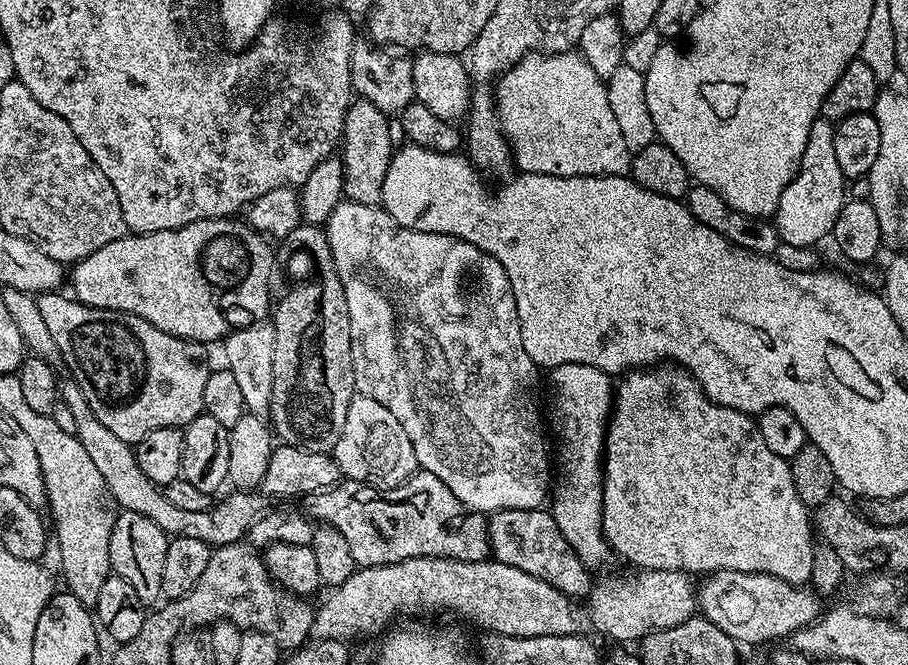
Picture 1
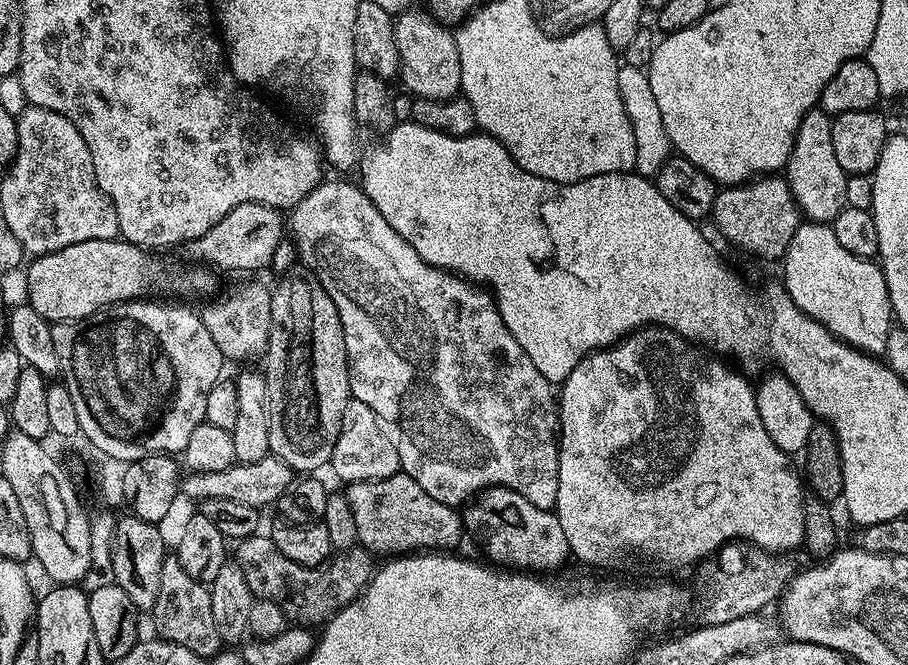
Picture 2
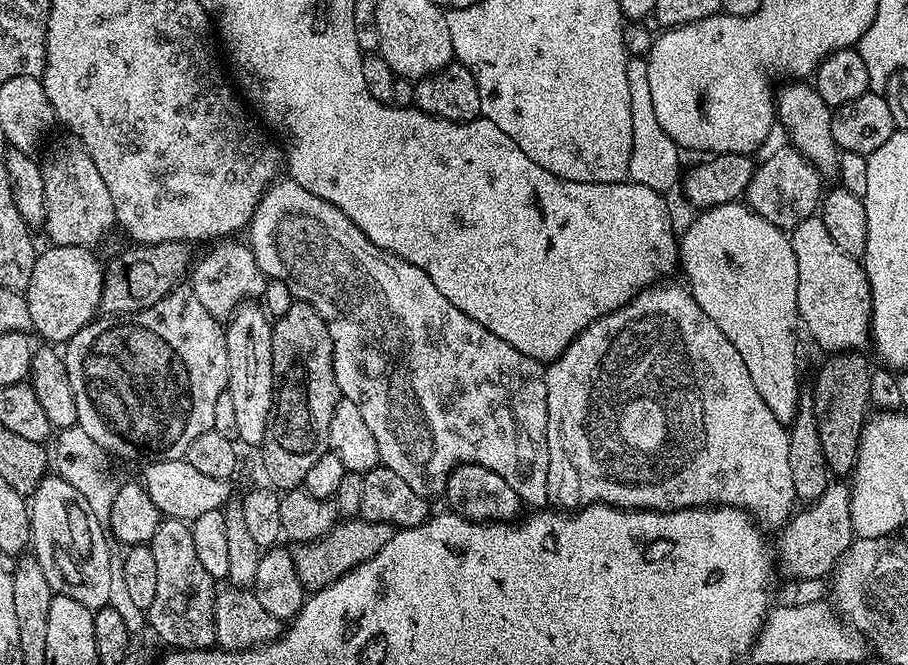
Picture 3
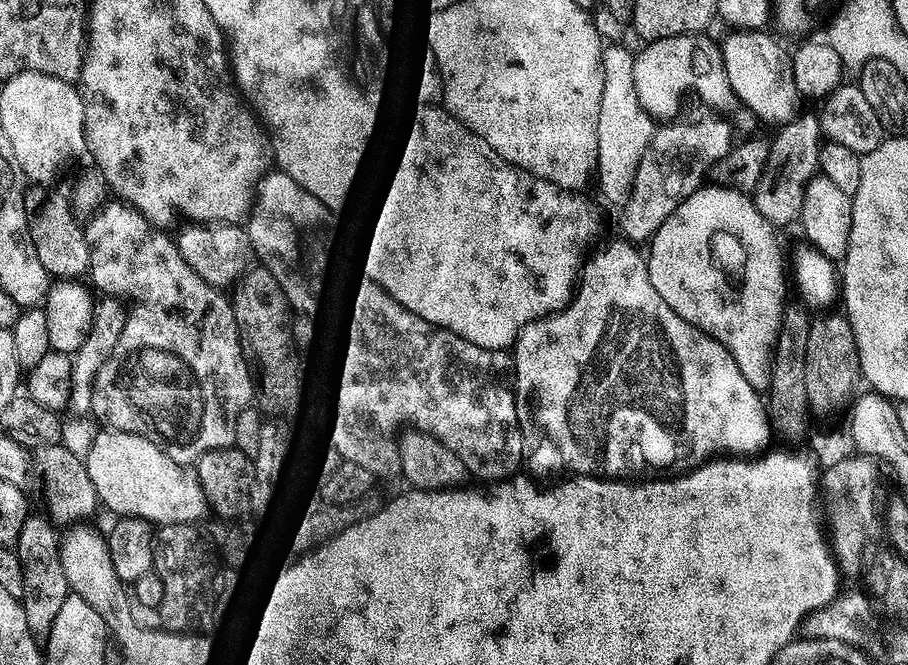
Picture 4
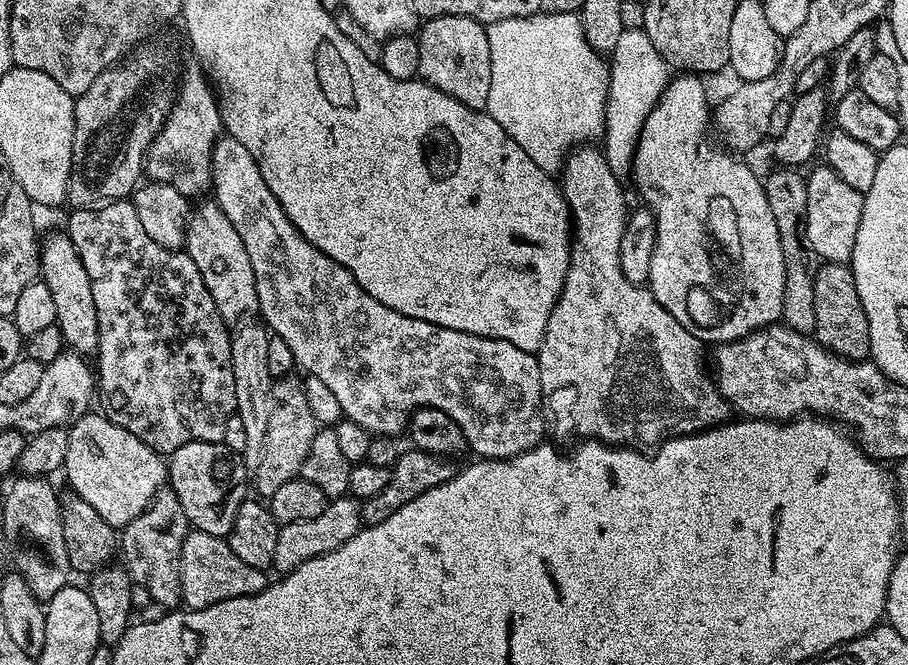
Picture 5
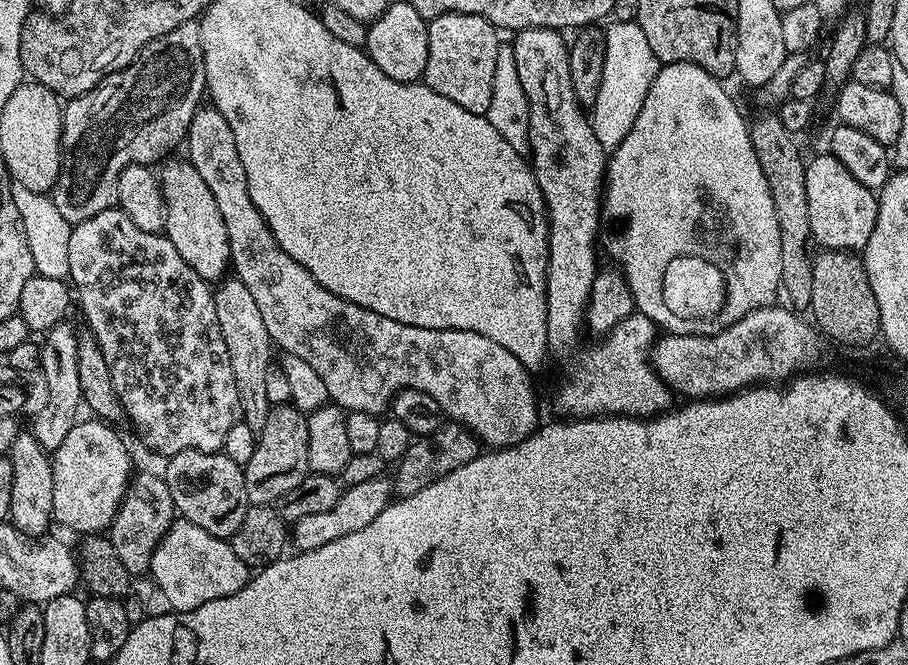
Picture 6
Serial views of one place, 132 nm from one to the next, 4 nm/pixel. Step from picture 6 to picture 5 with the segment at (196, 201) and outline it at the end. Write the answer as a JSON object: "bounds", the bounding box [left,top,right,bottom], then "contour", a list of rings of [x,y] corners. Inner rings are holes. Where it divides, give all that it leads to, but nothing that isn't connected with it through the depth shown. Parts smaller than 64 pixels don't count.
{"bounds":[184,198,258,324],"contour":[[[208,198],[200,203],[204,202],[205,204],[200,204],[197,208],[195,205],[191,209],[184,230],[184,248],[202,275],[220,317],[225,323],[234,324],[243,321],[246,318],[244,316],[254,314],[258,309],[250,254],[246,254],[246,246],[242,246],[238,230],[234,230],[230,218],[226,218],[223,210],[216,205],[215,199]]]}

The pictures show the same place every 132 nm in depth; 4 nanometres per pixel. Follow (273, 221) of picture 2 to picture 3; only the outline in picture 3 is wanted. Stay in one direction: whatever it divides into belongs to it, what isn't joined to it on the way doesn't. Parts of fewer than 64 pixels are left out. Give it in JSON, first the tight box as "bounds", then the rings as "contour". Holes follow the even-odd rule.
{"bounds":[100,241,192,318],"contour":[[[185,241],[180,242],[162,242],[156,244],[147,244],[147,245],[135,245],[130,246],[132,248],[124,251],[122,254],[118,255],[116,258],[112,259],[111,262],[107,263],[105,267],[104,280],[103,280],[103,290],[102,290],[102,298],[100,299],[100,309],[101,313],[106,316],[111,316],[114,318],[119,318],[128,313],[140,313],[144,309],[149,309],[150,306],[154,306],[156,302],[160,302],[162,298],[166,297],[175,289],[183,280],[181,280],[182,276],[184,277],[189,273],[192,257],[190,258],[190,250],[191,248]]]}

